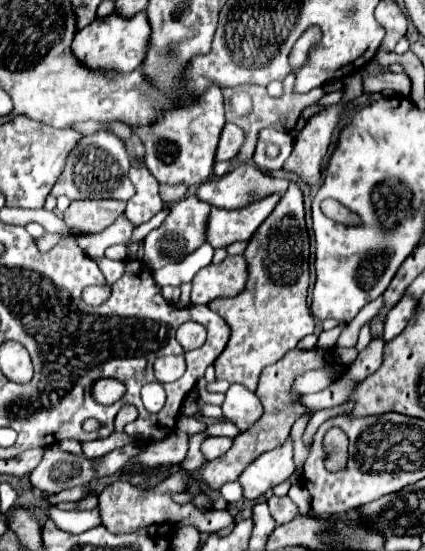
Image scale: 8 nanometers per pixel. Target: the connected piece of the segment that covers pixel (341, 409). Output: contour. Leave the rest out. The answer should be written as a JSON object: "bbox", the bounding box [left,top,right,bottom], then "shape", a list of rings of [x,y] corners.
{"bbox":[302,402,354,447],"shape":[[[344,402],[344,404],[332,408],[317,410],[308,422],[302,437],[305,447],[311,447],[313,437],[322,422],[346,412],[350,412],[352,408],[354,408],[354,404],[352,404],[352,402]]]}

